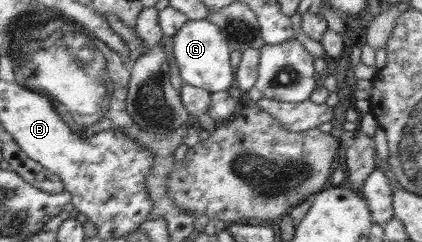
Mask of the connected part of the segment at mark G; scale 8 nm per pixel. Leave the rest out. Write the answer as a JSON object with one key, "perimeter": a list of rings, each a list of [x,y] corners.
{"perimeter":[[[206,19],[187,20],[173,36],[171,45],[173,61],[177,63],[184,83],[211,93],[230,91],[235,82],[235,71],[229,62],[231,52],[221,29]]]}

